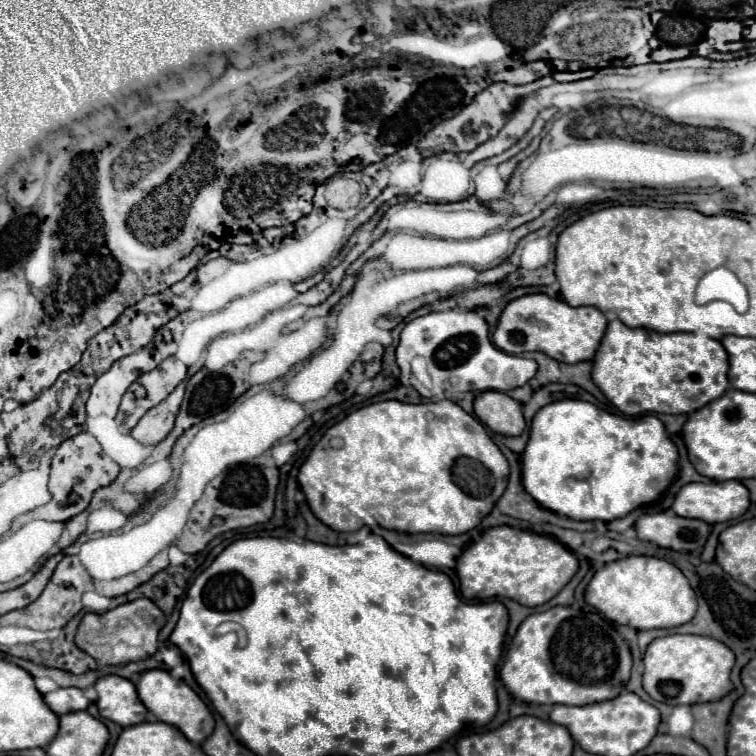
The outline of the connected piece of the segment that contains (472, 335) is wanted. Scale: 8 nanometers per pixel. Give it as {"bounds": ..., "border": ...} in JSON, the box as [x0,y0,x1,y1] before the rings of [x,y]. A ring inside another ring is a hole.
{"bounds":[397,310,539,398],"border":[[[473,310],[431,312],[427,316],[419,316],[411,320],[401,332],[401,340],[397,346],[397,364],[401,368],[401,374],[413,380],[413,388],[425,398],[433,398],[443,392],[515,390],[515,388],[525,386],[537,374],[537,368],[539,368],[535,360],[511,356],[499,350],[491,342],[487,320]],[[415,356],[423,356],[427,360],[427,368],[433,380],[431,388],[425,388],[419,380],[411,376],[411,360]]]}

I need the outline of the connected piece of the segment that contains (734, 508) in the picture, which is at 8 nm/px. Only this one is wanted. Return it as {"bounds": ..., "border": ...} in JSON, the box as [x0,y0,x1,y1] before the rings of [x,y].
{"bounds":[671,480,751,524],"border":[[[727,480],[727,482],[709,482],[709,484],[701,484],[701,482],[693,482],[681,488],[681,492],[677,494],[671,510],[677,516],[687,516],[687,518],[697,518],[703,520],[707,524],[717,524],[717,522],[729,522],[729,520],[737,520],[739,516],[743,516],[747,512],[747,508],[751,506],[749,500],[749,490],[737,482],[737,480]]]}

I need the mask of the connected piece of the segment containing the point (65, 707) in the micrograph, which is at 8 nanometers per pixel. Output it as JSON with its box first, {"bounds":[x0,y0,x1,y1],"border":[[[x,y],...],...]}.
{"bounds":[43,688,89,716],"border":[[[57,688],[49,694],[45,694],[43,698],[49,704],[49,708],[59,716],[63,716],[67,712],[87,710],[87,706],[89,706],[89,700],[83,696],[83,692],[79,688]]]}

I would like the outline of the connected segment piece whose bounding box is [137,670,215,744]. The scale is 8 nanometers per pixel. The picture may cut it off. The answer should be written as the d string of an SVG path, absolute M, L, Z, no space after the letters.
M147 670L145 674L141 674L137 692L139 692L141 702L147 706L147 710L151 714L155 714L157 720L177 726L193 744L205 742L205 738L213 732L215 720L213 720L213 714L209 712L207 704L197 696L197 692L193 688L189 688L183 680L173 678L167 670Z

